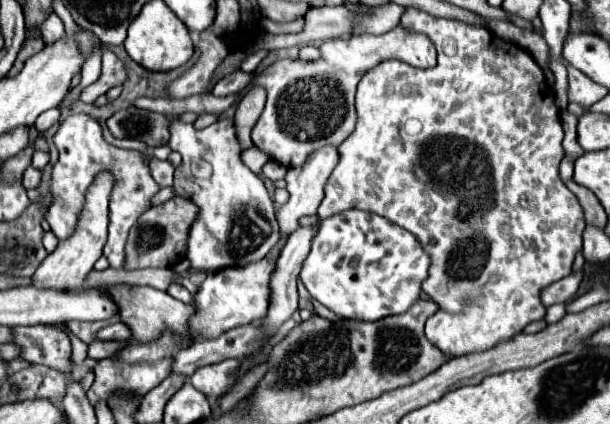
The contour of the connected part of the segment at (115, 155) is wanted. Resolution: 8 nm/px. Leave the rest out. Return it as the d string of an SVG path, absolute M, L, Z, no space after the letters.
M74 114L60 122L60 130L54 136L54 144L60 152L58 164L52 170L52 204L48 208L46 220L50 230L56 234L58 240L66 240L74 232L74 224L78 222L86 188L92 184L94 176L100 170L112 170L118 178L112 198L110 198L110 226L108 226L108 242L106 242L106 258L110 266L122 268L124 264L124 244L128 230L134 226L138 216L148 210L150 198L160 190L160 186L150 176L150 168L142 162L136 150L122 150L108 144L102 138L100 124L90 118L88 114Z

